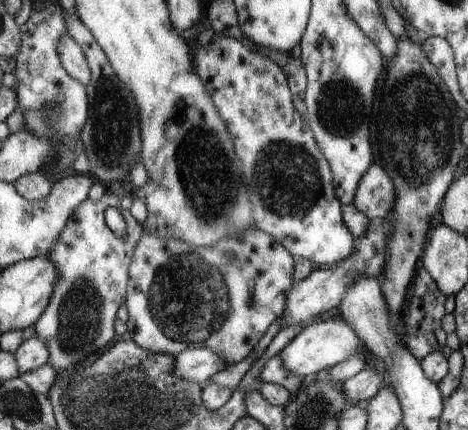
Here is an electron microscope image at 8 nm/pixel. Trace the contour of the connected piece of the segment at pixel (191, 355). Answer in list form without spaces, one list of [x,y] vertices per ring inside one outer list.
[[[200,346],[178,354],[175,356],[175,362],[175,371],[173,371],[175,377],[199,384],[230,366],[225,361],[225,357],[221,357],[221,353],[217,353],[209,347]]]

